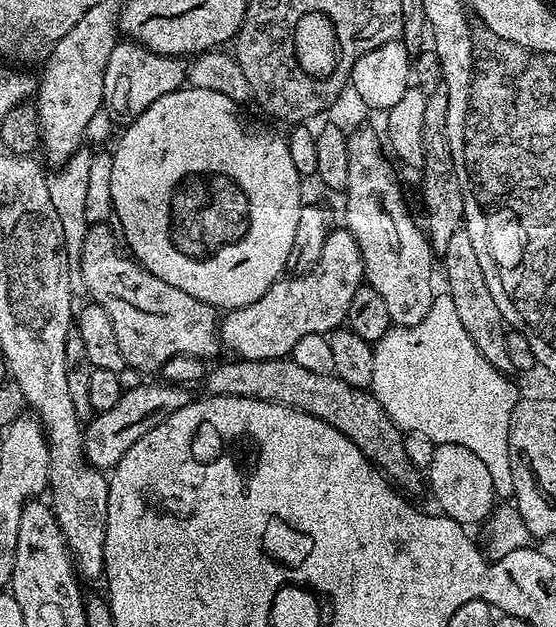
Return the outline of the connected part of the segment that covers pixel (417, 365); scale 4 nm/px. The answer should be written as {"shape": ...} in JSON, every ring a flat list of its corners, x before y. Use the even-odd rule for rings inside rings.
{"shape":[[442,292,435,297,432,308,424,320,415,326,394,326,379,342,373,343,374,363,372,364,372,393,386,410,386,415,398,426,398,429,412,436,412,428,406,424,406,412,414,412,420,416,420,410,460,410,472,414,464,426,460,426,460,434,454,436,452,444,463,445,474,452,488,468,492,476,492,484,499,499,514,498,516,483,512,480,512,464,508,448,508,428,512,420,514,407,520,401,520,393,509,381,507,375,501,374,472,344,468,332,464,332,464,324,460,324,460,316,456,316,456,304,452,304,449,293],[434,396,448,396,450,400,434,400]]}

